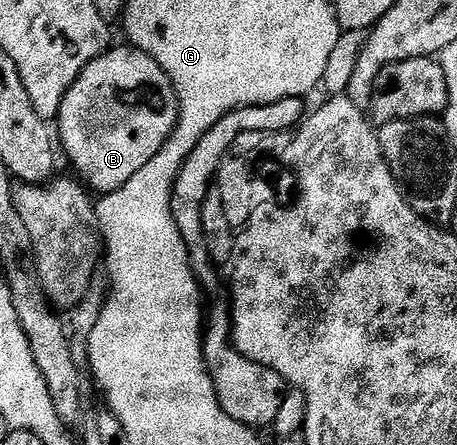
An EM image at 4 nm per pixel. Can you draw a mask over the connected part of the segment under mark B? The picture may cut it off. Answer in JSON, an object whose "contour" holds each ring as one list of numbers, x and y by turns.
{"contour":[[131,45,123,46,113,46,94,61,90,61,86,69,82,69,74,85,70,85,58,116,59,146,62,151,64,146,69,161,76,166,75,174,93,192,100,191,101,196,122,189,122,185,126,185,126,181,130,181,130,177,134,177,134,173,138,173,142,165,146,165,157,155,162,145,166,145,171,137,180,116,180,98,176,96,174,85,162,65,158,65,158,61,154,61,154,57,150,57,145,51]]}

